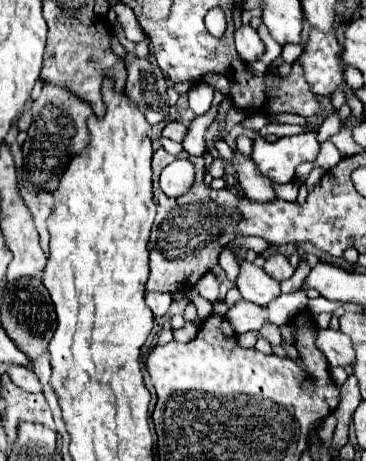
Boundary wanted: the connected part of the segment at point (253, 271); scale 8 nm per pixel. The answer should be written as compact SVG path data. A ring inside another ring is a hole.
M238 259L238 263L240 275L236 287L240 289L242 297L260 307L268 307L268 303L276 299L276 295L280 295L280 283L272 279L264 269L248 263L246 259Z

